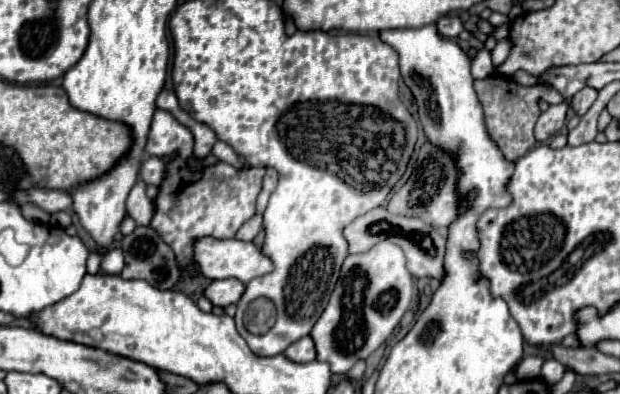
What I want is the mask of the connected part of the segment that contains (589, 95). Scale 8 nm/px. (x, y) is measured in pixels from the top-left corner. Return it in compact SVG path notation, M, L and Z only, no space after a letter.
M583 87L583 89L573 97L571 107L575 109L575 113L577 113L577 115L585 115L585 113L587 113L587 109L595 103L597 95L599 95L599 91L597 91L597 89L593 89L593 87Z

